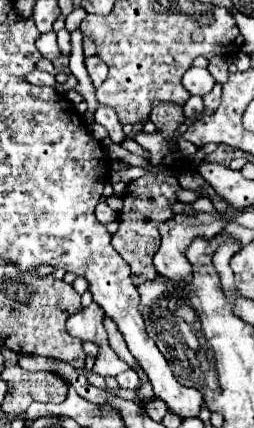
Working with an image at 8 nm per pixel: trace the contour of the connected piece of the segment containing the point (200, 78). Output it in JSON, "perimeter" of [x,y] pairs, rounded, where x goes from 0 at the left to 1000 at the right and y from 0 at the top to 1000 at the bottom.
{"perimeter":[[[748,159],[717,178],[717,196],[748,220],[803,224],[843,206],[850,192],[843,192],[843,182],[827,178],[827,168],[811,159]]]}

